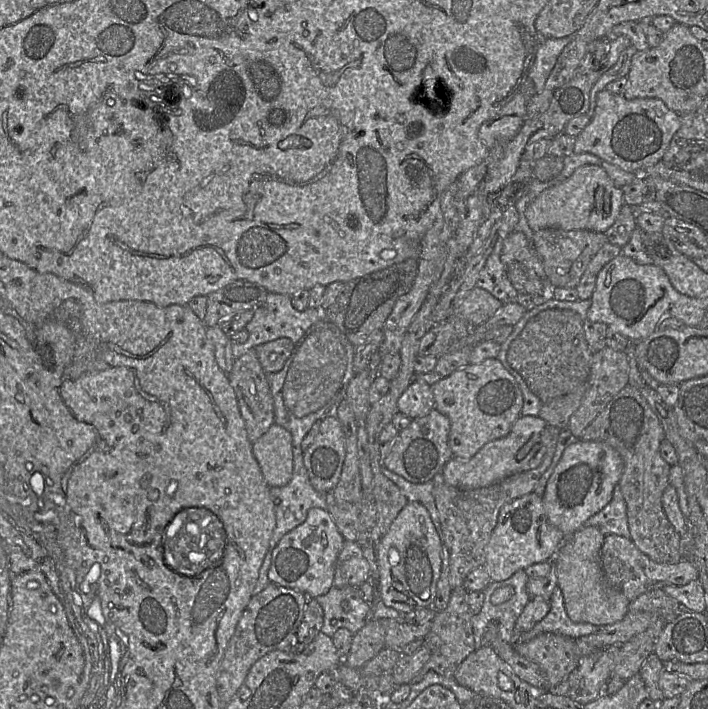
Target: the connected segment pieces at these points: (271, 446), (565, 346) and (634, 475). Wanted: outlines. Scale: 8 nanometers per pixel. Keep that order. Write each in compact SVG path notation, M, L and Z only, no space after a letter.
M273 424L252 444L253 455L269 487L282 487L293 474L292 436L282 426Z
M546 309L522 328L524 321L521 318L513 326L512 333L500 344L496 357L509 372L511 369L517 371L529 390L543 403L587 383L593 353L585 339L583 320L578 313L569 309Z
M626 385L584 429L580 439L606 443L620 454L624 468L619 486L626 503L630 539L636 547L657 563L681 561L680 534L669 522L662 504L671 467L660 454L665 433L641 392Z

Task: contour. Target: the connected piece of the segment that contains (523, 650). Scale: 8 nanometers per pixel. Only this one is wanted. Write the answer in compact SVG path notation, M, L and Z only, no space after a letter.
M550 632L513 646L518 654L539 665L545 672L547 691L567 679L580 658L597 650L583 642L577 644L574 638Z

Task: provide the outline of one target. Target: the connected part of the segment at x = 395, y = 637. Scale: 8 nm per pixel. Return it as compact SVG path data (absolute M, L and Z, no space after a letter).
M391 618L378 619L386 629L384 645L385 648L401 649L409 642L423 639L431 626L431 618L419 625L407 624L402 620Z

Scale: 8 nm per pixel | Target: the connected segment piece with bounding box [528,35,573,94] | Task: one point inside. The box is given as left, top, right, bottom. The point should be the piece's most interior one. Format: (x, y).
(547, 53)

